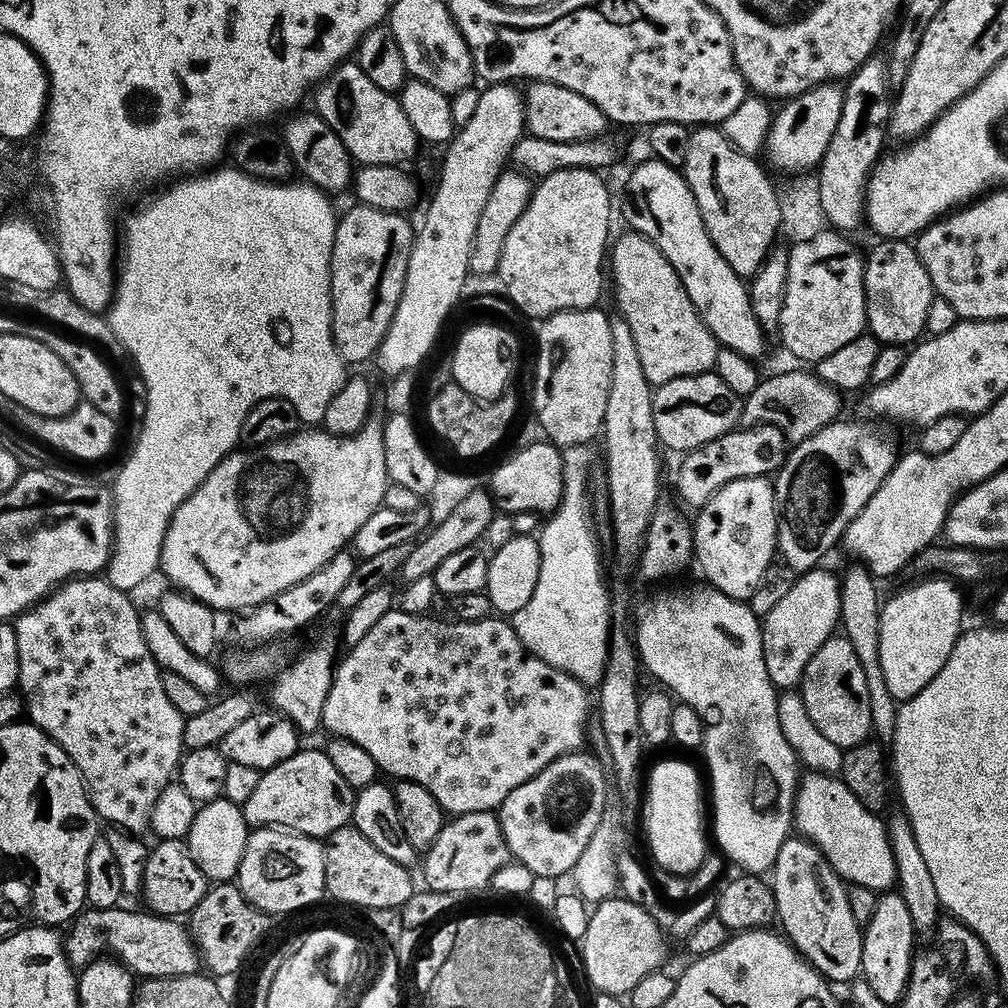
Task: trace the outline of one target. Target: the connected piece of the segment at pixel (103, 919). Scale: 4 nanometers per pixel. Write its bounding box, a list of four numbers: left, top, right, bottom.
[66,908,202,980]

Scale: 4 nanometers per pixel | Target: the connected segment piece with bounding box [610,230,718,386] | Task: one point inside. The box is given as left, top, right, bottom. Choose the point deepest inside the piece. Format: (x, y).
(672, 340)

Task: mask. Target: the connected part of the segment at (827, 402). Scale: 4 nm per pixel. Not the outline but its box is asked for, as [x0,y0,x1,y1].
[740,368,841,446]

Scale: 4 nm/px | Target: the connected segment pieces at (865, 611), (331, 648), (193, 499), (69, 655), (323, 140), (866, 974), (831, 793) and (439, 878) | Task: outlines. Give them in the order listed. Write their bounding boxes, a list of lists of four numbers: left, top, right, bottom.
[[840,562,898,737],[268,636,338,734],[159,418,390,613],[14,575,186,834],[282,111,354,194],[862,890,918,1006],[794,772,896,894],[422,812,510,894]]

